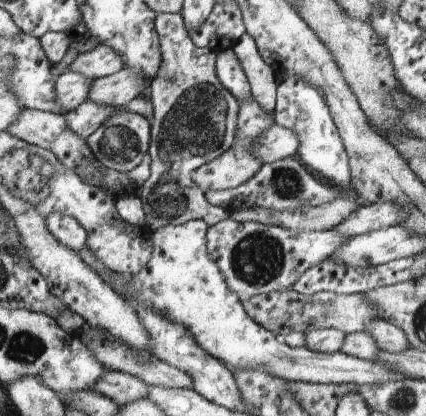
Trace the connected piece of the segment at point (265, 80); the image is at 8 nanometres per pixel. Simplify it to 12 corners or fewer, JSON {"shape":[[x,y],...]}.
{"shape":[[249,33],[232,50],[252,97],[275,113],[278,72],[263,61]]}

